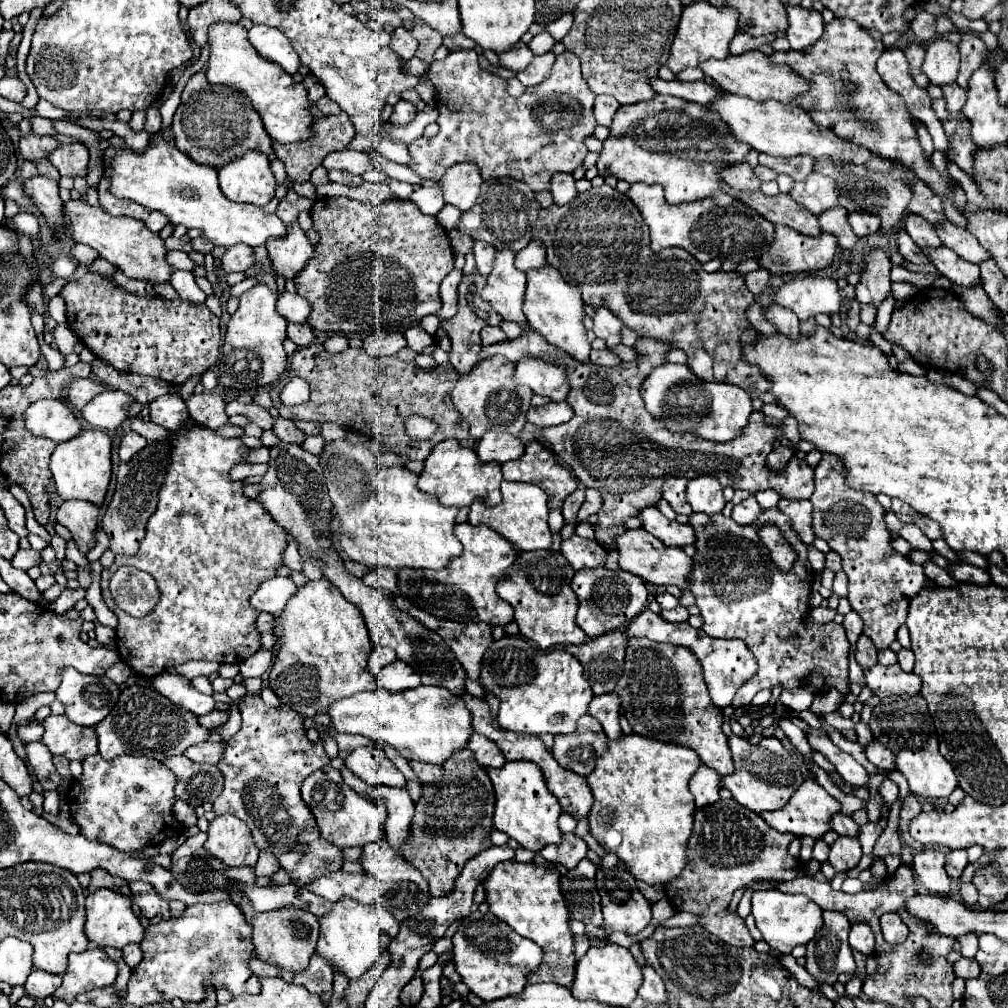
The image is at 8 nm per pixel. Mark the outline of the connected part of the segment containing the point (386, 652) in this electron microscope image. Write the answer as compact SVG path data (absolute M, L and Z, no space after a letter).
M375 645L375 647L373 647L373 653L371 653L371 659L369 659L371 673L373 673L373 675L379 675L379 671L381 671L385 665L393 663L395 659L397 659L397 657L395 657L395 651L393 651L393 649Z

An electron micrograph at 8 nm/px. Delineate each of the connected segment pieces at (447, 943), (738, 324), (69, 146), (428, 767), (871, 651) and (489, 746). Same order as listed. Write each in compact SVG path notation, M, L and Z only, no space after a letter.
M455 921L455 923L453 923L449 929L447 929L445 937L443 937L443 939L439 939L439 943L437 943L437 945L433 945L433 951L435 951L437 955L441 955L443 951L451 951L451 947L453 947L451 937L453 937L453 933L457 931L457 925L459 925L459 921Z
M601 185L579 193L567 205L559 207L553 203L551 207L539 211L533 239L539 239L547 247L547 263L553 265L567 283L581 291L587 305L603 305L611 309L611 313L617 315L623 325L633 329L639 337L663 339L665 343L671 343L673 349L685 351L691 371L695 371L695 375L699 375L703 381L733 383L743 389L751 389L751 393L771 389L771 383L759 373L759 369L741 361L739 353L735 361L739 333L749 325L745 309L755 303L755 297L747 289L745 281L736 271L705 273L701 263L679 247L667 247L659 253L651 251L647 223L643 223L643 215L639 215L635 203L631 203L625 193L619 193L609 185Z
M73 141L73 143L59 143L51 153L49 161L59 169L61 175L67 177L77 177L77 175L87 175L87 161L89 161L89 151L83 143Z
M409 761L409 765L411 765L411 769L415 771L415 775L419 777L421 783L431 783L431 781L441 777L441 767L439 765L419 763L419 761Z
M861 635L857 645L855 645L855 659L863 669L869 669L877 663L877 649L871 643L871 639L867 639L867 635Z
M479 733L471 735L471 739L467 743L467 749L473 751L475 761L483 767L503 767L503 763L505 763L505 757L501 755L499 747Z

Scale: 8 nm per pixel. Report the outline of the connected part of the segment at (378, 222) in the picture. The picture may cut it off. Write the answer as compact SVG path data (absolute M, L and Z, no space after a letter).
M323 197L311 209L313 227L321 239L315 257L295 277L297 293L311 303L307 323L319 331L371 333L379 329L409 329L419 325L423 315L441 307L439 283L453 269L453 249L447 231L431 215L423 215L413 201L391 199L381 205L355 201L349 197Z

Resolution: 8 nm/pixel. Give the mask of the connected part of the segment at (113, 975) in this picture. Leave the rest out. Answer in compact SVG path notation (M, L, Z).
M99 947L83 953L71 953L63 985L53 993L53 999L73 1003L75 995L83 991L111 987L117 979L117 971L117 963Z

